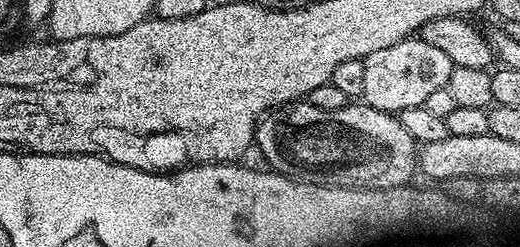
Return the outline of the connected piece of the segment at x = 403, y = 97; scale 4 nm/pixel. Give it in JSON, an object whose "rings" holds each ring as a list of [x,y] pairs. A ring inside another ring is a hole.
{"rings":[[[416,35],[374,51],[369,57],[363,58],[363,62],[366,67],[362,87],[363,104],[394,114],[399,114],[400,110],[406,107],[425,104],[435,90],[447,86],[453,67],[446,51],[421,41]]]}

